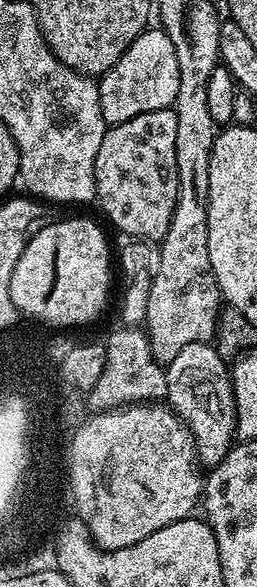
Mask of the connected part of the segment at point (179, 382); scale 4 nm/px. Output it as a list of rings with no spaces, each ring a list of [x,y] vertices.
[[[207,342],[186,344],[174,360],[167,363],[167,405],[182,418],[196,439],[196,457],[205,467],[217,466],[228,454],[236,438],[236,401],[232,391],[229,363]]]

